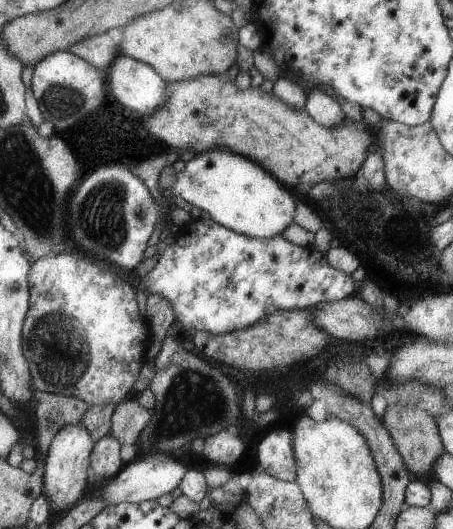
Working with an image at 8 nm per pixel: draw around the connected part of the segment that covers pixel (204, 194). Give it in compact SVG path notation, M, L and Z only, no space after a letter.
M212 149L196 154L185 163L184 169L177 173L173 200L184 199L192 207L207 211L213 221L235 230L236 233L254 239L270 239L283 235L294 223L296 213L294 197L278 180L274 181L272 176L260 165L240 154Z

